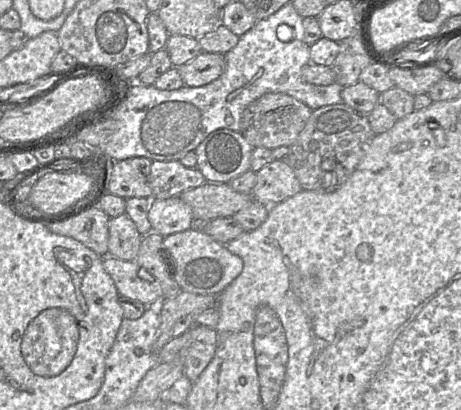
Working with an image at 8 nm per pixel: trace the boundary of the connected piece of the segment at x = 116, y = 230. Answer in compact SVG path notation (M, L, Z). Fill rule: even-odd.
M124 213L110 218L108 223L108 253L110 256L125 261L135 261L143 236L136 224Z

